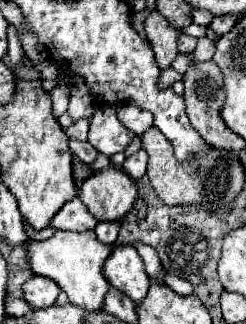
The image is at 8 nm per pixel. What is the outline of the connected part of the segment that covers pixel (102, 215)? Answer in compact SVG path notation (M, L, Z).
M114 166L84 180L78 198L102 222L116 222L130 212L136 200L136 184Z

